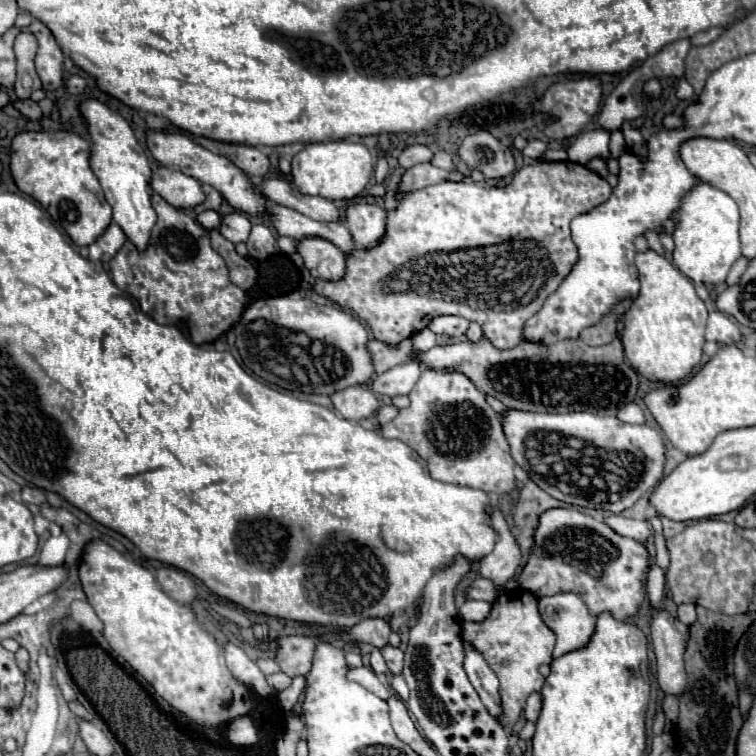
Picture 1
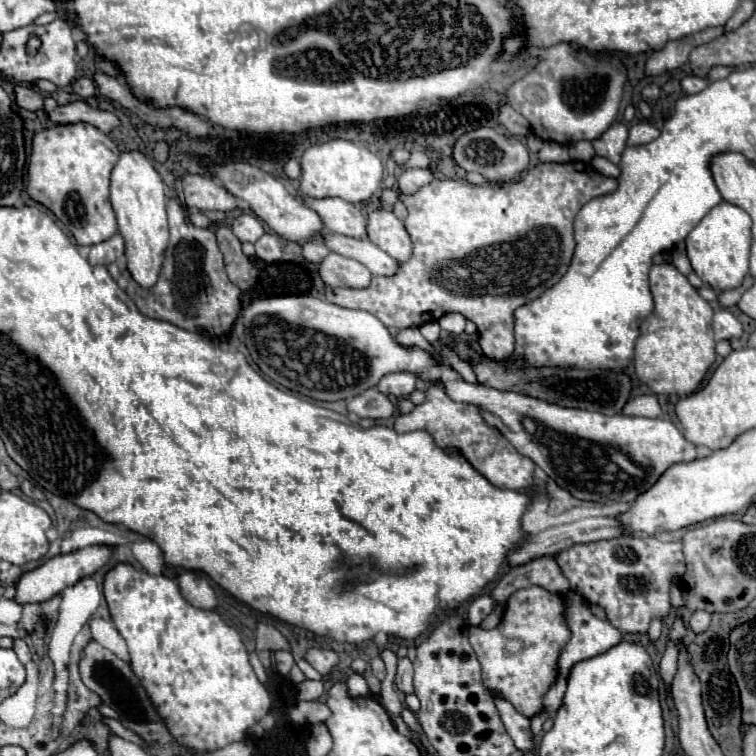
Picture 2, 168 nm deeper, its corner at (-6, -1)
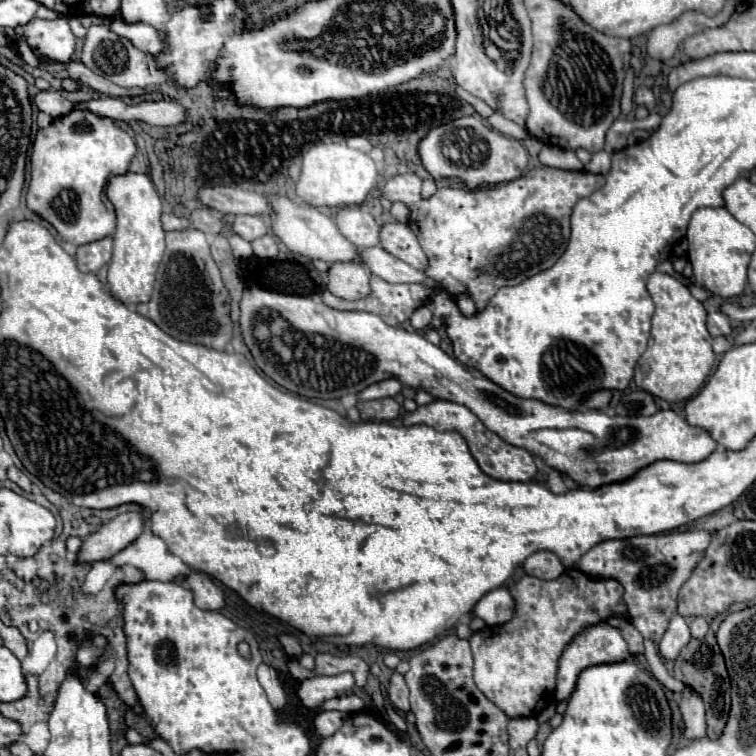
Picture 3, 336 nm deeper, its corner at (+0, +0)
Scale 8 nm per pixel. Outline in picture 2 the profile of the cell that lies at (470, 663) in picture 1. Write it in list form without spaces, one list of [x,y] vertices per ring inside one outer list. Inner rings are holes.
[[[495,698],[495,704],[497,704],[497,710],[499,710],[501,720],[505,724],[505,730],[513,738],[517,750],[527,754],[533,748],[533,744],[535,744],[535,736],[531,732],[529,718],[521,716],[509,702],[505,702],[501,698]]]

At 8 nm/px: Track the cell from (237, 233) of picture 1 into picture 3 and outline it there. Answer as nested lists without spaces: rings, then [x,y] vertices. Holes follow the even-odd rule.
[[[237,215],[237,217],[233,219],[233,231],[235,231],[237,235],[241,235],[243,239],[253,241],[253,239],[257,239],[257,237],[263,237],[263,235],[267,233],[267,227],[265,227],[265,223],[263,223],[259,217],[255,217],[255,215]]]

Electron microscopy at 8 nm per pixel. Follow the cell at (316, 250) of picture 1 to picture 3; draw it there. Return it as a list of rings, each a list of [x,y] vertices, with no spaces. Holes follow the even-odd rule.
[[[329,263],[327,289],[341,299],[361,299],[369,293],[369,271],[363,263]]]

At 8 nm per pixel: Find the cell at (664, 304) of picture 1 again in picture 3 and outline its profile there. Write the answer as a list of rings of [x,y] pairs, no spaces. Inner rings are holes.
[[[655,271],[649,275],[647,291],[655,303],[651,319],[651,339],[645,353],[635,367],[635,383],[643,391],[661,397],[669,403],[691,399],[713,369],[715,353],[711,349],[711,335],[705,327],[707,311],[691,291],[673,275]]]

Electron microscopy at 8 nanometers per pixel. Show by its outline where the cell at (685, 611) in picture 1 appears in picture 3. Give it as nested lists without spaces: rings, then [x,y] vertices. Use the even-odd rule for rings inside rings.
[[[695,617],[691,623],[689,623],[689,629],[691,629],[691,635],[697,637],[697,639],[703,639],[707,629],[709,629],[709,623],[705,617]]]

